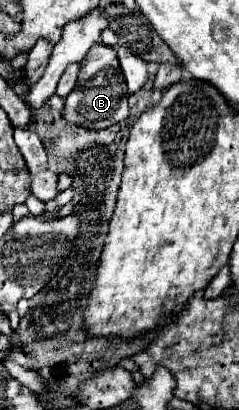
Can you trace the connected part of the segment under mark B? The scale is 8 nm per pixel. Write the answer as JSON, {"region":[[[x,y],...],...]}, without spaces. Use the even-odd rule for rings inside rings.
{"region":[[[96,44],[94,48],[90,48],[86,58],[82,60],[78,84],[66,98],[62,116],[72,124],[90,130],[102,130],[128,118],[128,88],[122,76],[122,68],[118,64],[118,54],[112,46]]]}

